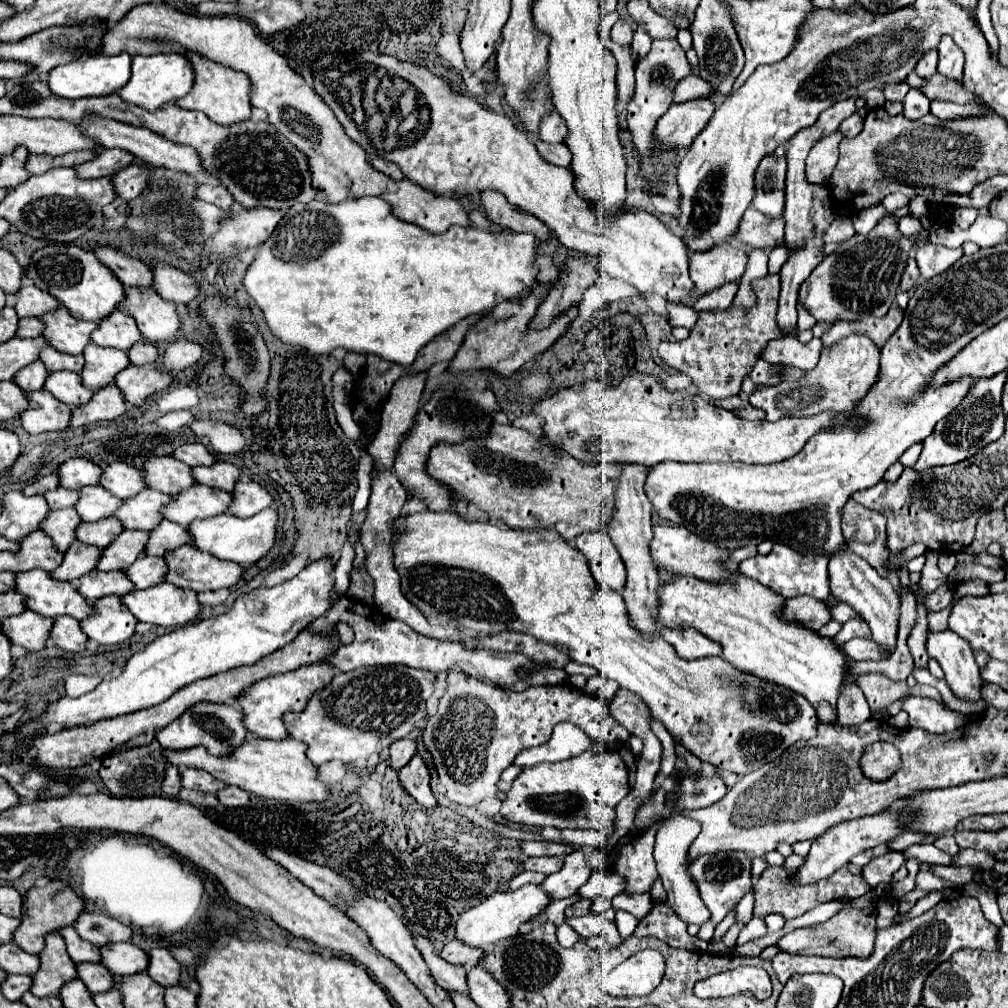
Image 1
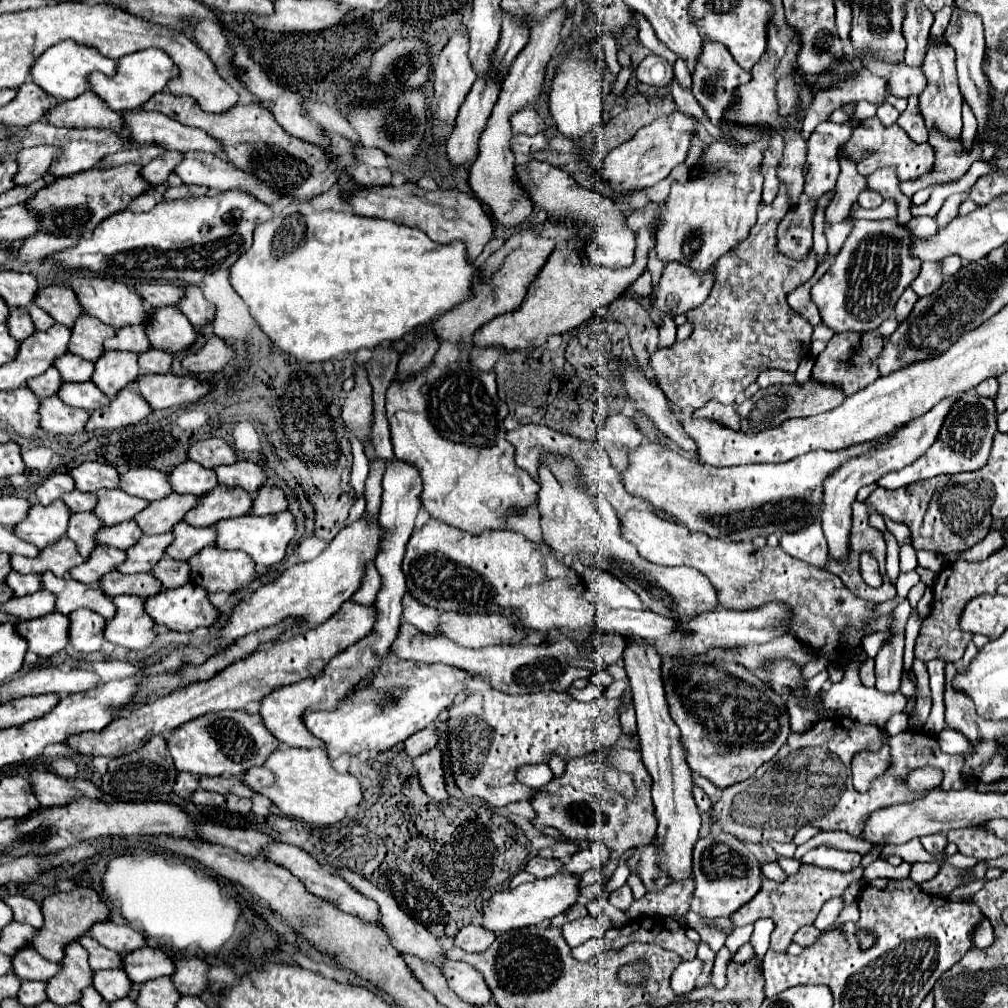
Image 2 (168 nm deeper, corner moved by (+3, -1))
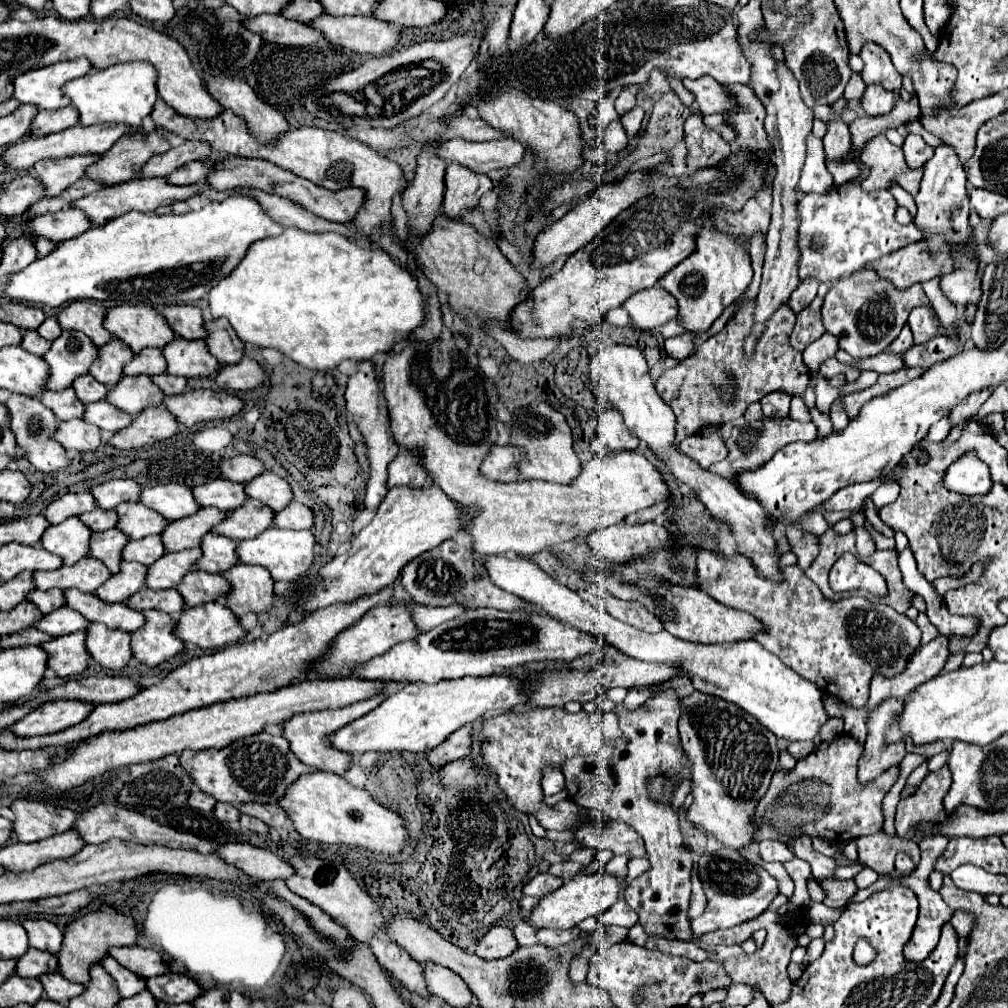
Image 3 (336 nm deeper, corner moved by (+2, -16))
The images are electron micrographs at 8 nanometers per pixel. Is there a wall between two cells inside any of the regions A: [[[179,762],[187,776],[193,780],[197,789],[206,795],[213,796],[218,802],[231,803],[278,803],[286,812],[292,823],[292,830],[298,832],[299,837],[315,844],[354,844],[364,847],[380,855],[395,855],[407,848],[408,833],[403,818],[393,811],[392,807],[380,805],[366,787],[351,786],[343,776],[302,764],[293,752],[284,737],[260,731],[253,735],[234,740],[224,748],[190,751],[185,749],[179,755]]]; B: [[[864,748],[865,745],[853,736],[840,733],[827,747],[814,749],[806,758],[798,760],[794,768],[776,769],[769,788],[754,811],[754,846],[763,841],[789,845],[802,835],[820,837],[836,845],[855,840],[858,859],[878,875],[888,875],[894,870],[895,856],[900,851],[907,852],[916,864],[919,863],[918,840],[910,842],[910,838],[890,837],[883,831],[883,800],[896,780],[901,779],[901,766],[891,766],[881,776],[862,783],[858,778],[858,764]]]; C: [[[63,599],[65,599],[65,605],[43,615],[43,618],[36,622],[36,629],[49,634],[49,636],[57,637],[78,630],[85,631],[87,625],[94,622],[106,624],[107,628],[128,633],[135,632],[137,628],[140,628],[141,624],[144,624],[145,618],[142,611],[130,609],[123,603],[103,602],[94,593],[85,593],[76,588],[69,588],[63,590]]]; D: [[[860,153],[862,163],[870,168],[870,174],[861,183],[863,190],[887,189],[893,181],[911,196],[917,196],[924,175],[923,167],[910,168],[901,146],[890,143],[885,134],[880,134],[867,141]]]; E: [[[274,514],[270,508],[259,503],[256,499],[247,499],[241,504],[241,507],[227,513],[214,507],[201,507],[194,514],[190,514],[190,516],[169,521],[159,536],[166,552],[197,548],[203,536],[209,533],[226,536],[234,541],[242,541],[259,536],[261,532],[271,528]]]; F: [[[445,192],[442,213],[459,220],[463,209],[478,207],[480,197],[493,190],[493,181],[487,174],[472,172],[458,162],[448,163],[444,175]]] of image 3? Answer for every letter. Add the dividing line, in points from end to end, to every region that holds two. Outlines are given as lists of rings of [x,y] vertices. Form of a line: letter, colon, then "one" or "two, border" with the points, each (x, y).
A: two, border (316, 770), (301, 774), (282, 793), (276, 800), (277, 802)
B: two, border (882, 831), (858, 836), (854, 839)
C: two, border (64, 605), (74, 609), (90, 623)
D: one
E: two, border (226, 513), (209, 530), (210, 532)
F: one

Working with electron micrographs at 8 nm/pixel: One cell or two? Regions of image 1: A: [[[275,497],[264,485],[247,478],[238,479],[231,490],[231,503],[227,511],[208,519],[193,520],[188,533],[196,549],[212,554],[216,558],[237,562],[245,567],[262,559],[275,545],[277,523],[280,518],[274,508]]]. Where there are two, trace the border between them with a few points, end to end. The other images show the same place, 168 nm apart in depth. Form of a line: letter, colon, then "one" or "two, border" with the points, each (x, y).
A: two, border (273, 506), (265, 507), (254, 515), (245, 518), (226, 511)

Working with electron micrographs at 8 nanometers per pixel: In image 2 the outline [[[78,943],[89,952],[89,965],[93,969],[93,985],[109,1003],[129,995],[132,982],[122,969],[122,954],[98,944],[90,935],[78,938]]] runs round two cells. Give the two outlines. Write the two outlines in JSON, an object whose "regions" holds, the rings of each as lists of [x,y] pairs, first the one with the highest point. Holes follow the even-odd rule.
{"regions":[[[[90,935],[78,938],[78,943],[89,952],[89,965],[93,972],[122,968],[122,954],[98,944]]],[[[108,969],[94,972],[92,987],[105,1001],[113,1003],[129,995],[132,982],[124,969]]]]}

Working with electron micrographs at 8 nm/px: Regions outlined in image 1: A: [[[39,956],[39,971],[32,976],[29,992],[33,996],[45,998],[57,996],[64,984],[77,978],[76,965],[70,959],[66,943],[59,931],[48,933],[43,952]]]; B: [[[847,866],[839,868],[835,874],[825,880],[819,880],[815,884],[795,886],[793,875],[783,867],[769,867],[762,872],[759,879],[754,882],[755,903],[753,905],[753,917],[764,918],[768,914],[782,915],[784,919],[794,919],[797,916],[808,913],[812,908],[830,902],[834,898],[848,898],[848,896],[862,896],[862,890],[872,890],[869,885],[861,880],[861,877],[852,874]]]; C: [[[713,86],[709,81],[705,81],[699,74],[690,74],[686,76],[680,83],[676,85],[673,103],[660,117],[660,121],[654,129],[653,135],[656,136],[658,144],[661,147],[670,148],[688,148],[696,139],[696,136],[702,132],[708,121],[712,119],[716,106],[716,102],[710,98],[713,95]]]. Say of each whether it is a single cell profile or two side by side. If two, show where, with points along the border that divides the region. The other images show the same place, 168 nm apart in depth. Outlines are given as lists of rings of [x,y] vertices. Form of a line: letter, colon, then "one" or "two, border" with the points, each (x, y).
A: one
B: one
C: two, border (709, 97), (696, 96), (673, 103)

